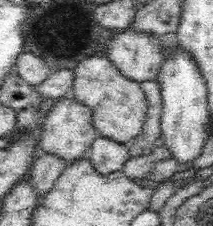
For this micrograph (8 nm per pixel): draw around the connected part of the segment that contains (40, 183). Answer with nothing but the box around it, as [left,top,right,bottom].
[26,153,66,197]

